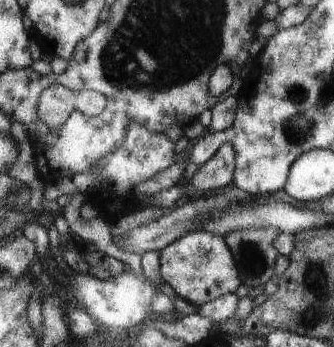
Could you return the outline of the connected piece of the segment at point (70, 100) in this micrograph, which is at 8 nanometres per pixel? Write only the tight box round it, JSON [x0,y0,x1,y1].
[37,84,108,128]

